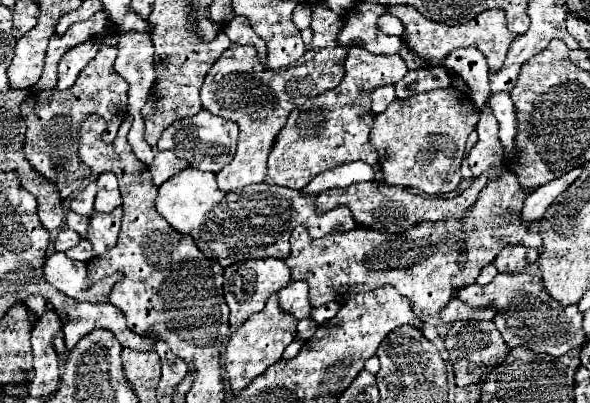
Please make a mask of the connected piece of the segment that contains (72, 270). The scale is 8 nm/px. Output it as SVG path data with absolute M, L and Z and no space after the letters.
M51 252L43 264L43 276L57 290L65 292L69 298L77 302L91 304L109 304L109 288L117 283L122 274L103 278L101 282L89 282L85 262L77 262L67 258L63 252Z

